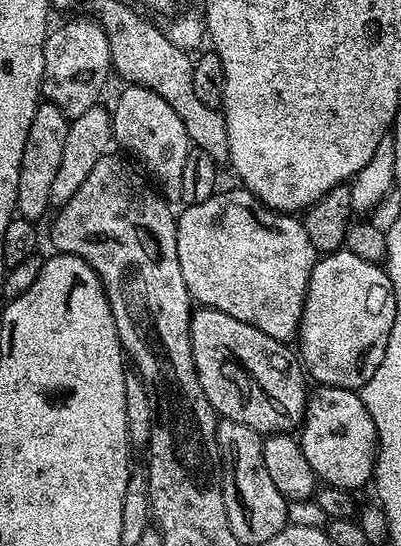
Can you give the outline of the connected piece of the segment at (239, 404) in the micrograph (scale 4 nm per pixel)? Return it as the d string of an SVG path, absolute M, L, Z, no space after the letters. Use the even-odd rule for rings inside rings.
M198 307L190 315L189 344L200 387L204 387L204 395L219 418L244 423L244 427L252 427L263 435L295 432L286 421L270 421L270 393L254 375L254 371L244 363L252 361L252 367L266 367L268 363L262 359L268 357L280 359L282 365L278 361L278 367L284 367L288 361L288 355L282 353L285 342L272 339L272 335L248 323L232 319L232 315L224 315L224 311ZM280 423L284 427L278 427Z

